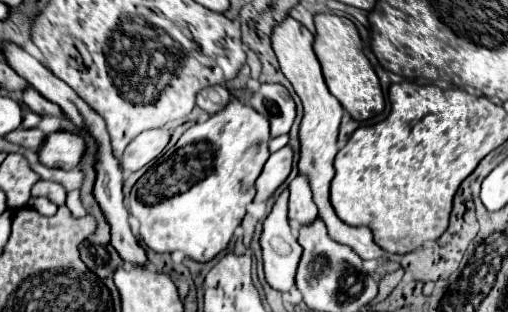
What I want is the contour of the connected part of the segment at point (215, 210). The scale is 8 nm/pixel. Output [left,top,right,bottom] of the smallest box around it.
[128,99,270,263]

